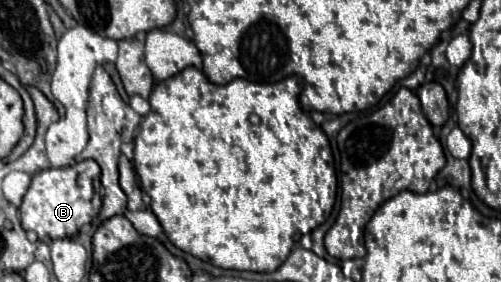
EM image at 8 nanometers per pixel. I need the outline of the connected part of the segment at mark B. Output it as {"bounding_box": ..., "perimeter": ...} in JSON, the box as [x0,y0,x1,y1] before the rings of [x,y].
{"bounding_box":[19,160,101,242],"perimeter":[[[83,160],[65,168],[45,168],[33,174],[33,180],[19,206],[21,224],[25,230],[37,232],[41,242],[51,242],[63,236],[75,236],[77,230],[91,222],[101,210],[101,170],[95,160]]]}

